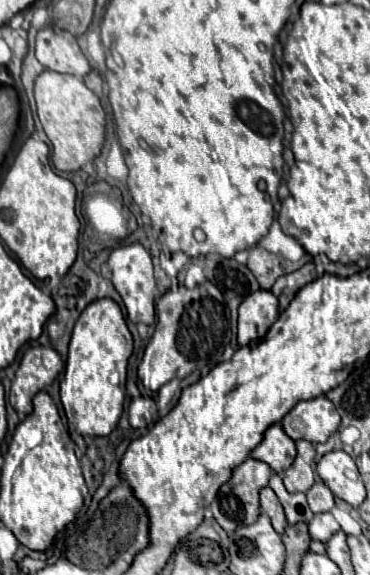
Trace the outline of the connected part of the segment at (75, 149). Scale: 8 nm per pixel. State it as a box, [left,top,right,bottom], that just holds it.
[34,70,106,172]

